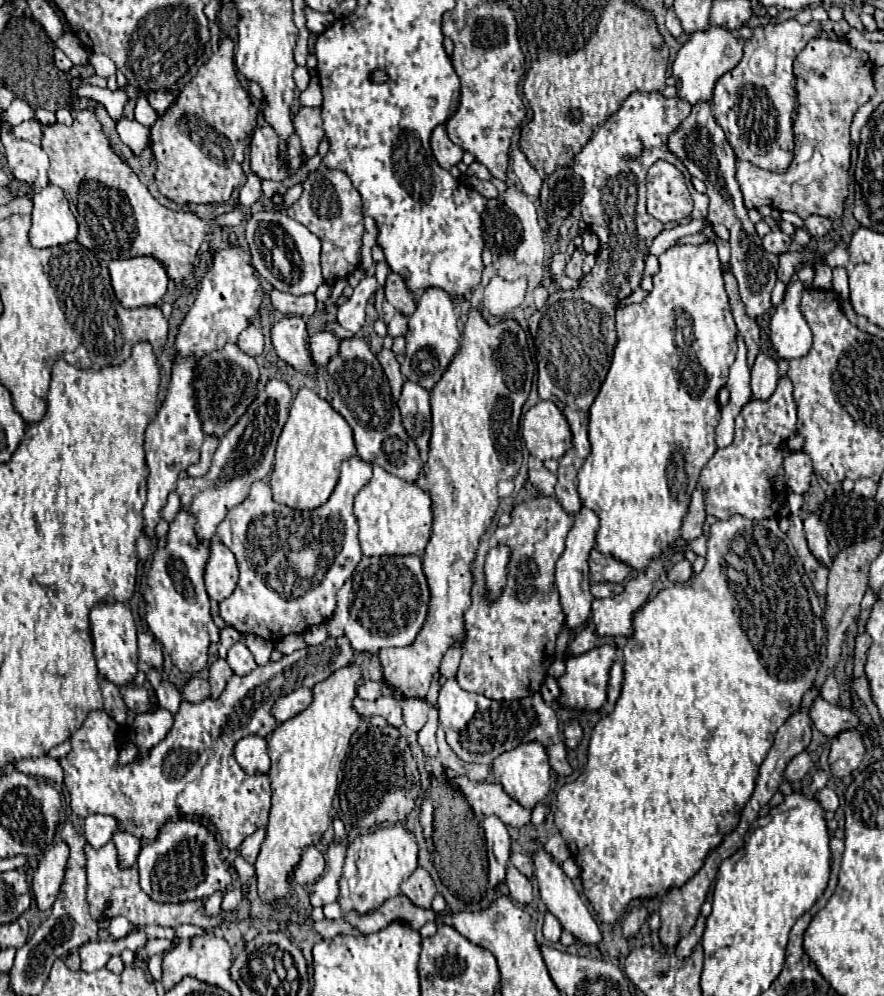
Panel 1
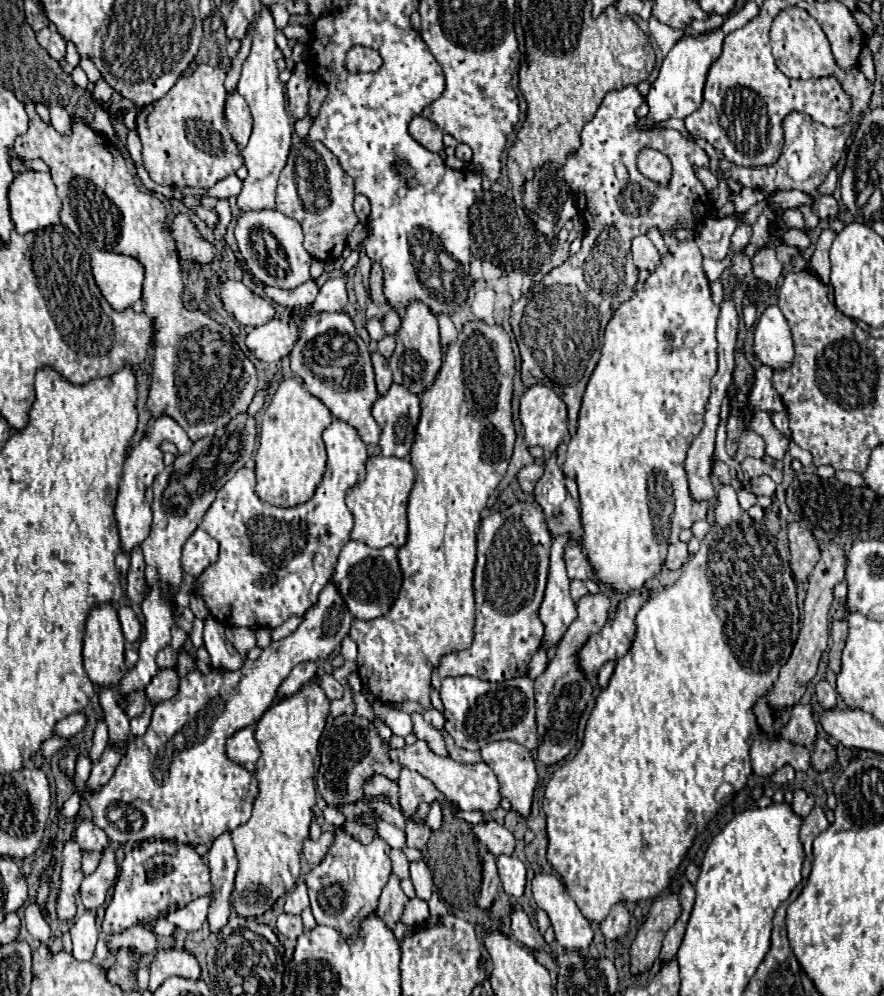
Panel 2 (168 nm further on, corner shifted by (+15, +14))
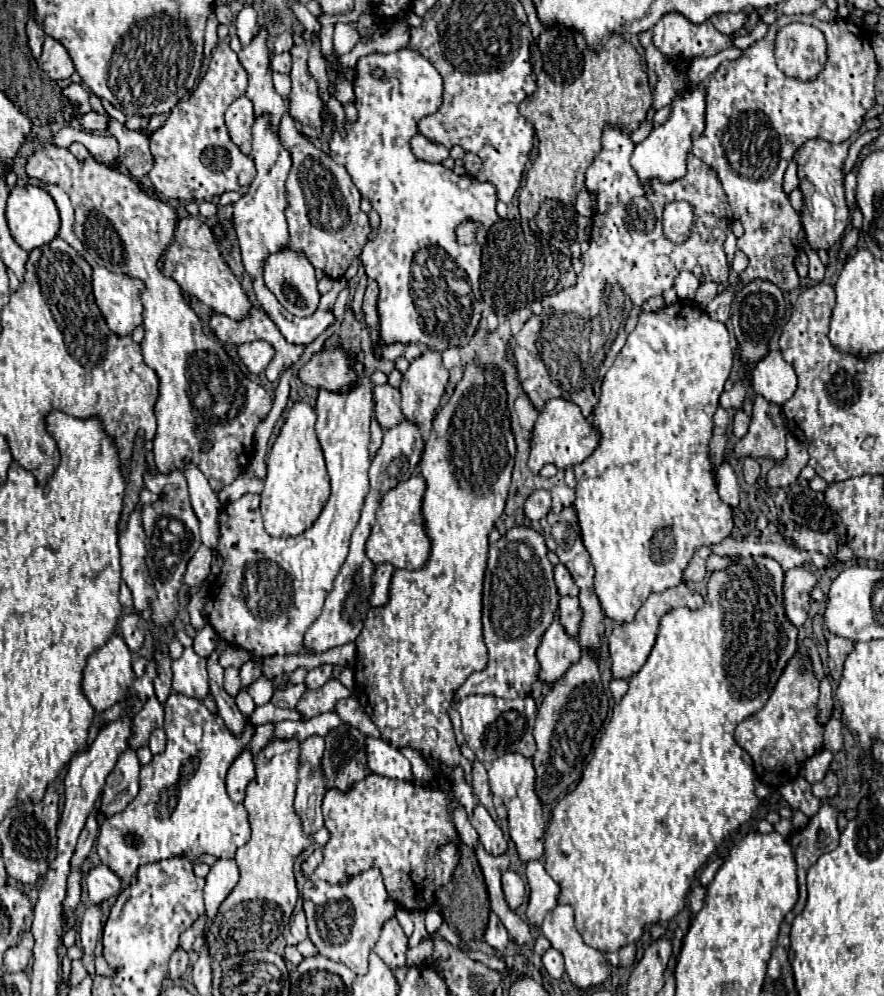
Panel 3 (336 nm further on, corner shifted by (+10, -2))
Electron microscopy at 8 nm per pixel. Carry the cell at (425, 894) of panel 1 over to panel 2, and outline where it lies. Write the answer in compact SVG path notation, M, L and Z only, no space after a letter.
M392 874L390 880L388 880L388 884L382 890L376 916L380 916L390 928L394 928L394 924L402 916L402 910L404 910L406 902L408 902L408 896L404 894L404 890L400 886L400 878L396 874Z

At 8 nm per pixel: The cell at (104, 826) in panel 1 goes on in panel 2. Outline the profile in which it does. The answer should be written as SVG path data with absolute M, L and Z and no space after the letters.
M80 820L74 838L82 846L82 850L102 850L104 844L108 844L106 832L98 828L92 820Z

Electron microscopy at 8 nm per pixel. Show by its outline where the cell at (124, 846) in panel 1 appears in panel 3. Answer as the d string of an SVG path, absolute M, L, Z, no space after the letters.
M91 906L87 908L87 912L81 916L81 928L79 928L79 936L81 936L81 944L83 944L83 968L89 972L89 976L95 976L95 944L101 932L101 910L99 906Z

